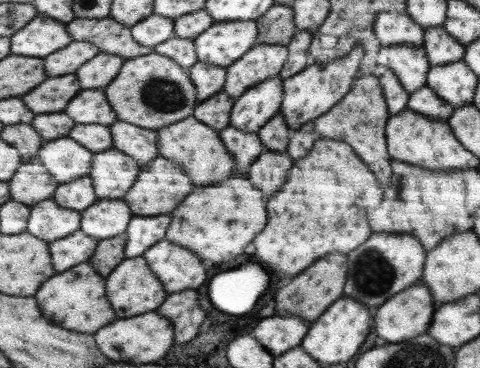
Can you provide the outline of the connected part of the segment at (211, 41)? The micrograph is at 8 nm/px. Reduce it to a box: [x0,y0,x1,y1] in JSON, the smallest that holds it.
[194,20,257,68]

